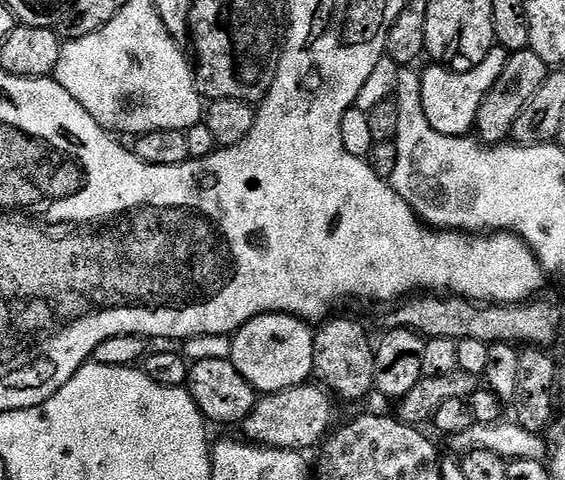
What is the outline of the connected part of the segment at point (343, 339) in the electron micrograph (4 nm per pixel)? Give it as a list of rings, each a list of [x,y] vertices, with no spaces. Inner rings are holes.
[[[352,319],[325,320],[313,334],[313,376],[340,399],[364,399],[373,390],[375,346],[367,331]],[[340,398],[340,399],[339,399]]]

